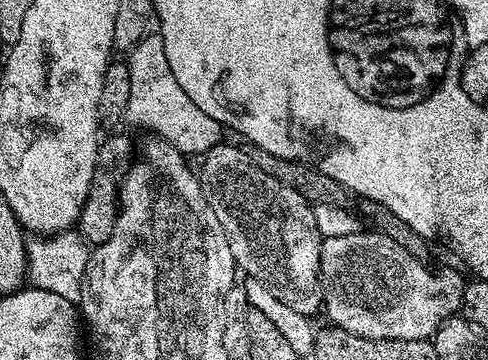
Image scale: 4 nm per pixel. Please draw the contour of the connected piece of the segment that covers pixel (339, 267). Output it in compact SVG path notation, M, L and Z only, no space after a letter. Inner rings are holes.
M377 231L325 238L322 243L322 279L324 314L330 320L327 322L333 328L377 341L424 341L433 338L438 328L461 310L468 281L454 269L438 269L433 273L426 263L400 243L388 239L388 235Z

